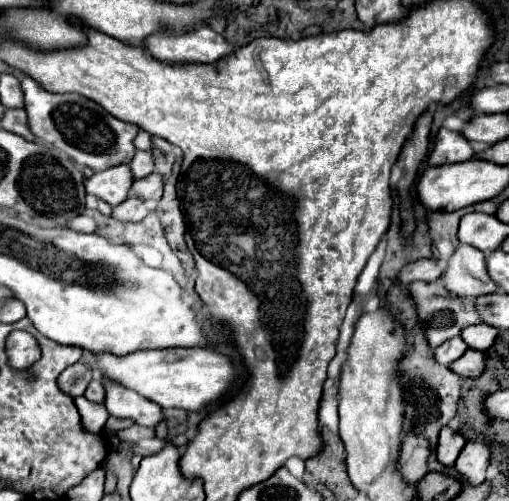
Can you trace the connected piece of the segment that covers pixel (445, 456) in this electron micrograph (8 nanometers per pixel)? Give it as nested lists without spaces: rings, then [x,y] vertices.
[[[444,426],[440,430],[440,442],[438,442],[438,448],[436,448],[436,454],[438,454],[438,460],[444,464],[444,466],[452,466],[460,454],[460,450],[464,448],[466,440],[462,438],[460,432],[452,430],[450,426]]]

